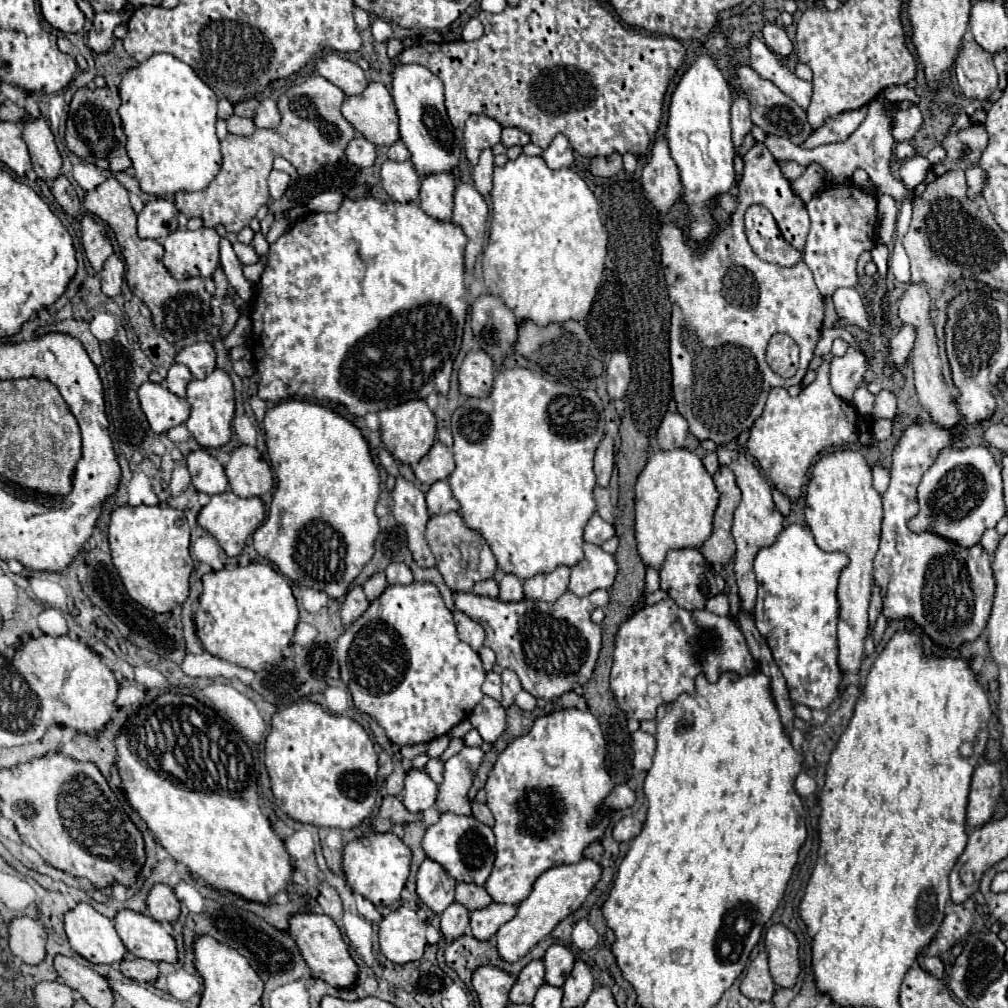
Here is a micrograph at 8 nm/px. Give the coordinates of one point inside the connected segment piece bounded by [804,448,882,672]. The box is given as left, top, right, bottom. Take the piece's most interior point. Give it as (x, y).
(844, 512)

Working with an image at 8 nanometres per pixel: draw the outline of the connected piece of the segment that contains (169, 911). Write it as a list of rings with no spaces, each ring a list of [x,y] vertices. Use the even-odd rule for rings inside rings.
[[[158,884],[150,890],[148,898],[148,914],[156,920],[156,922],[170,922],[174,924],[180,918],[180,900],[176,898],[174,890]]]

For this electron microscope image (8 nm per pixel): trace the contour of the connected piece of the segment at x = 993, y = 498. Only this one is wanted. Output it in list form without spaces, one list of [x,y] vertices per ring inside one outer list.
[[[984,446],[942,450],[918,486],[920,512],[914,520],[910,520],[910,528],[914,528],[914,532],[930,528],[932,532],[938,532],[962,546],[978,544],[982,532],[994,528],[1006,514],[1000,474],[1002,468],[998,466],[994,454]]]

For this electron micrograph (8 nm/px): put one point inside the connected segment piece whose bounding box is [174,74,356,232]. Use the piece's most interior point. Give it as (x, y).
(312, 133)

